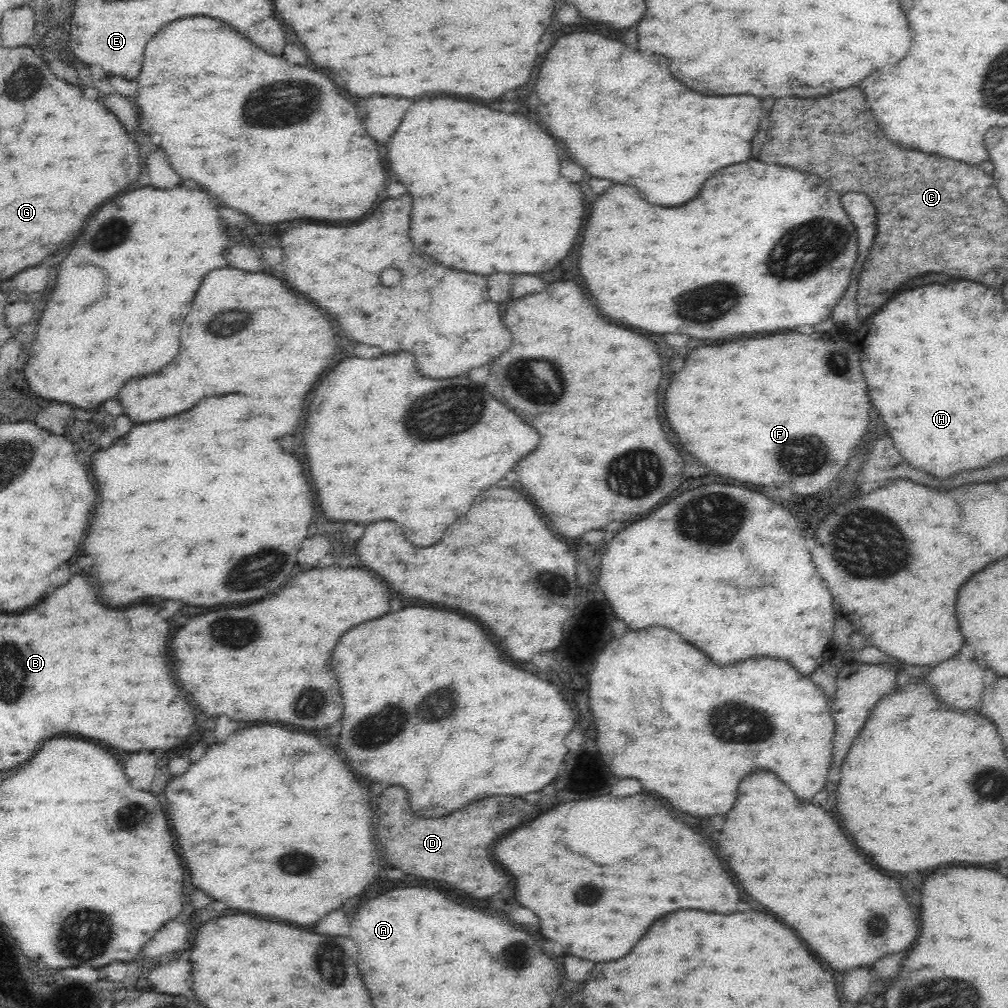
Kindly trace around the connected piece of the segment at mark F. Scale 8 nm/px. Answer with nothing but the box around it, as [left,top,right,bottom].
[666,327,870,496]

